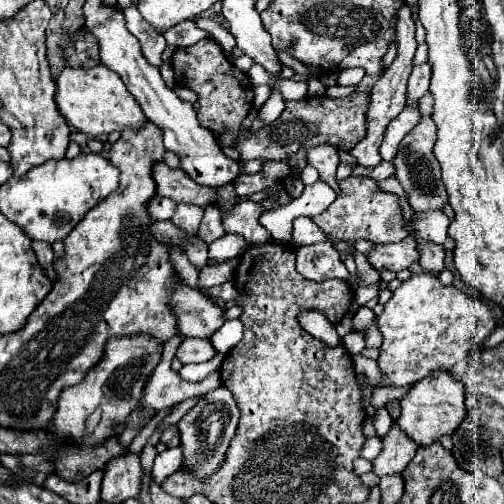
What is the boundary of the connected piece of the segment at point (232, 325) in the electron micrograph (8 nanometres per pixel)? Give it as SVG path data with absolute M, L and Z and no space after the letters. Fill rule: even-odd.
M225 320L225 324L209 338L219 354L227 354L243 336L243 324L239 320Z

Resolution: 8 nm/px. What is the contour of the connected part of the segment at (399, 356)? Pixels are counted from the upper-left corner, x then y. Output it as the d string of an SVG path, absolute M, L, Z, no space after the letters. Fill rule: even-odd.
M429 272L413 274L393 292L393 298L385 304L385 310L379 316L379 330L383 334L381 356L377 360L379 370L383 372L383 380L379 382L379 386L404 387L429 376L435 370L451 370L457 362L465 360L469 350L475 344L483 342L493 332L493 328L495 328L495 316L485 300L467 296L455 290L453 286L443 286L439 278Z

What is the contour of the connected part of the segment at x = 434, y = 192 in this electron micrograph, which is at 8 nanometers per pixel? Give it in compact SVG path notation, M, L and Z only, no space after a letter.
M425 116L419 120L419 124L401 140L397 158L393 160L395 166L395 178L403 184L411 206L417 212L427 212L433 208L443 208L447 202L447 190L441 180L439 162L433 156L433 144L435 144L435 122L431 116Z

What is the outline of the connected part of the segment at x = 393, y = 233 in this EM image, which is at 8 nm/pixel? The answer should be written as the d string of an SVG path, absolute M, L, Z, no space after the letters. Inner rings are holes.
M349 176L347 180L339 182L341 196L337 196L335 206L329 206L323 214L315 216L315 224L331 236L331 242L347 240L353 244L355 240L371 240L375 244L389 244L389 242L401 242L409 236L409 230L405 230L405 218L403 210L399 206L399 196L383 192L373 178L367 176Z

